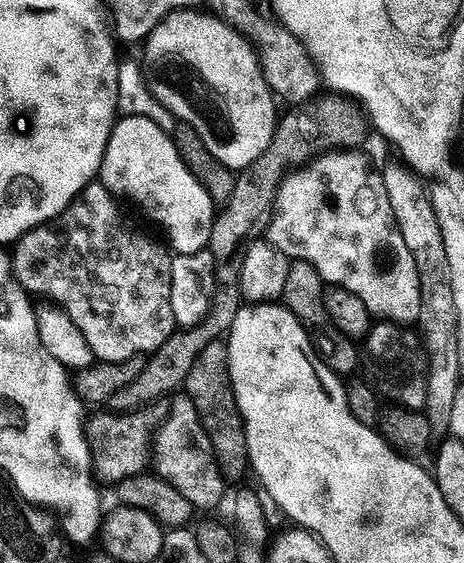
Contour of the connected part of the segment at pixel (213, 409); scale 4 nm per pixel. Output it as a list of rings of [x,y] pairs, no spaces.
[[[215,339],[203,347],[202,352],[195,358],[190,372],[186,375],[183,392],[191,398],[195,406],[199,422],[211,442],[211,450],[221,471],[221,477],[227,482],[243,479],[245,472],[247,476],[250,471],[247,438],[237,403],[233,397],[233,388],[229,384],[229,359],[224,339]]]

